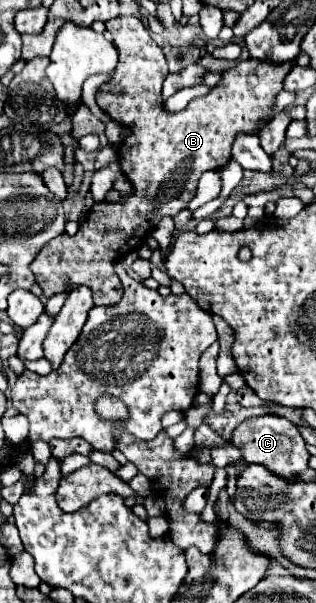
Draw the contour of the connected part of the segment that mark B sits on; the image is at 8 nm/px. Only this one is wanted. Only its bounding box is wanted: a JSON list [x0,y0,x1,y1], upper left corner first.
[31,16,297,306]

